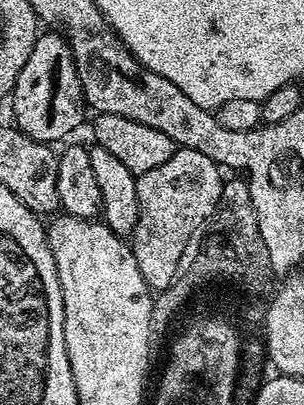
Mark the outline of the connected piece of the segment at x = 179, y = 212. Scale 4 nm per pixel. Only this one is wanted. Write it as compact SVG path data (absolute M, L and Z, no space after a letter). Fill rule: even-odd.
M175 147L168 162L137 177L136 198L140 198L140 218L128 243L134 252L136 266L140 266L140 274L144 274L144 282L155 293L160 293L171 285L192 232L216 210L224 172L220 165L208 158L208 154Z

